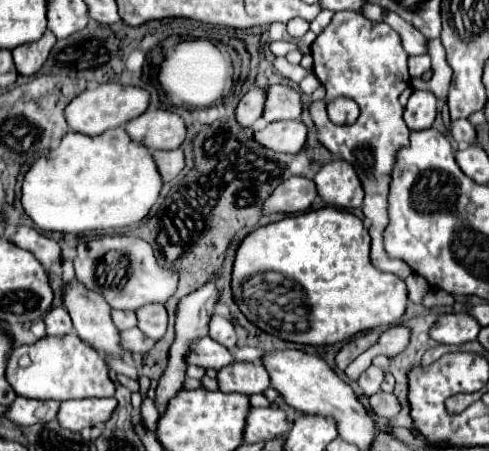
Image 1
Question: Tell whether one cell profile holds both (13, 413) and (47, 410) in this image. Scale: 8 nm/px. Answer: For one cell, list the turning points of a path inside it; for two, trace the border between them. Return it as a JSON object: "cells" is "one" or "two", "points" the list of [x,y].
{"cells":"one","points":[[28,410],[37,404]]}

